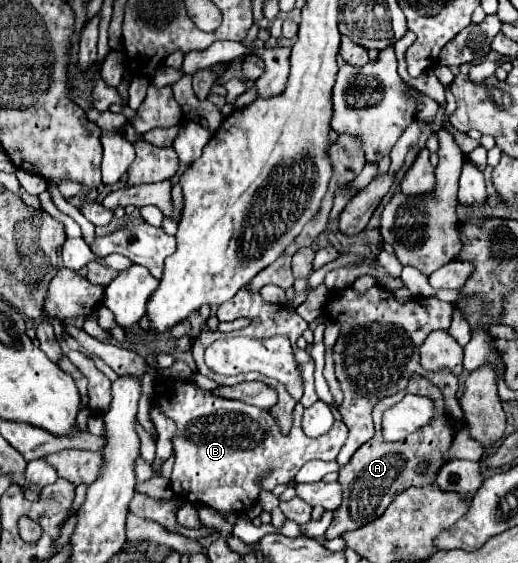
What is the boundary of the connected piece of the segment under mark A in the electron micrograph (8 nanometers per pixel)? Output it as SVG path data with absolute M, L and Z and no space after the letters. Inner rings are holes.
M413 374L405 392L409 394L417 394L417 396L427 396L431 400L435 400L435 414L431 418L431 422L427 426L421 426L419 430L415 430L413 434L409 434L405 440L399 442L385 442L383 434L381 434L381 420L383 420L383 412L391 406L395 406L401 398L403 392L397 392L389 398L383 398L375 404L373 408L373 420L375 420L375 436L365 442L365 446L361 446L353 458L347 462L347 466L341 466L339 470L339 484L345 490L345 498L341 508L337 508L337 512L333 512L333 522L325 532L325 540L337 538L349 530L357 530L373 520L377 520L387 506L391 504L391 500L401 494L403 490L411 488L411 486L425 486L425 484L433 484L437 470L441 466L441 458L443 452L451 446L453 442L453 426L449 422L449 416L443 410L443 402L441 402L441 392L423 376ZM427 464L427 468L423 472L419 472L419 466Z

